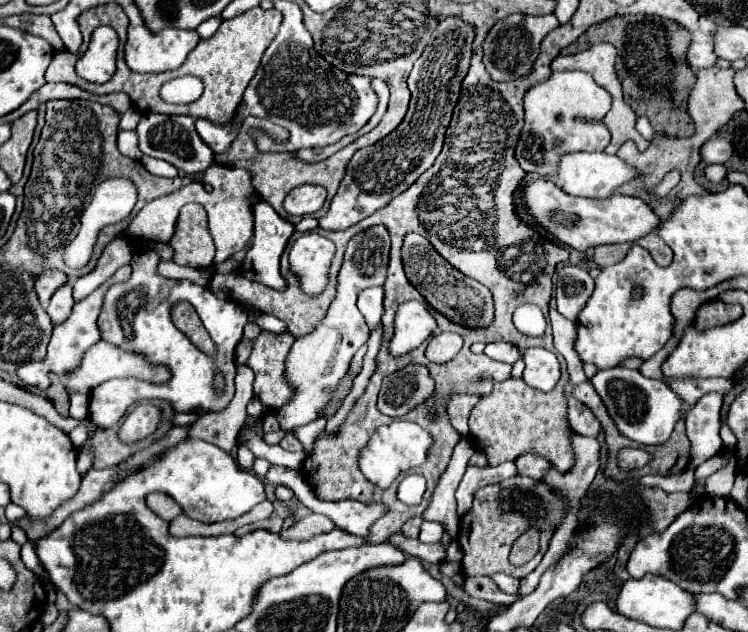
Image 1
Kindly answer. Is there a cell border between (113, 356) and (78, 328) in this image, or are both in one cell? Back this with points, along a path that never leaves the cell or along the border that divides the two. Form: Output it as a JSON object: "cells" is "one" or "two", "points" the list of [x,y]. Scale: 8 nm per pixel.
{"cells":"two","points":[[63,379],[70,372],[78,369],[85,353],[102,340]]}

